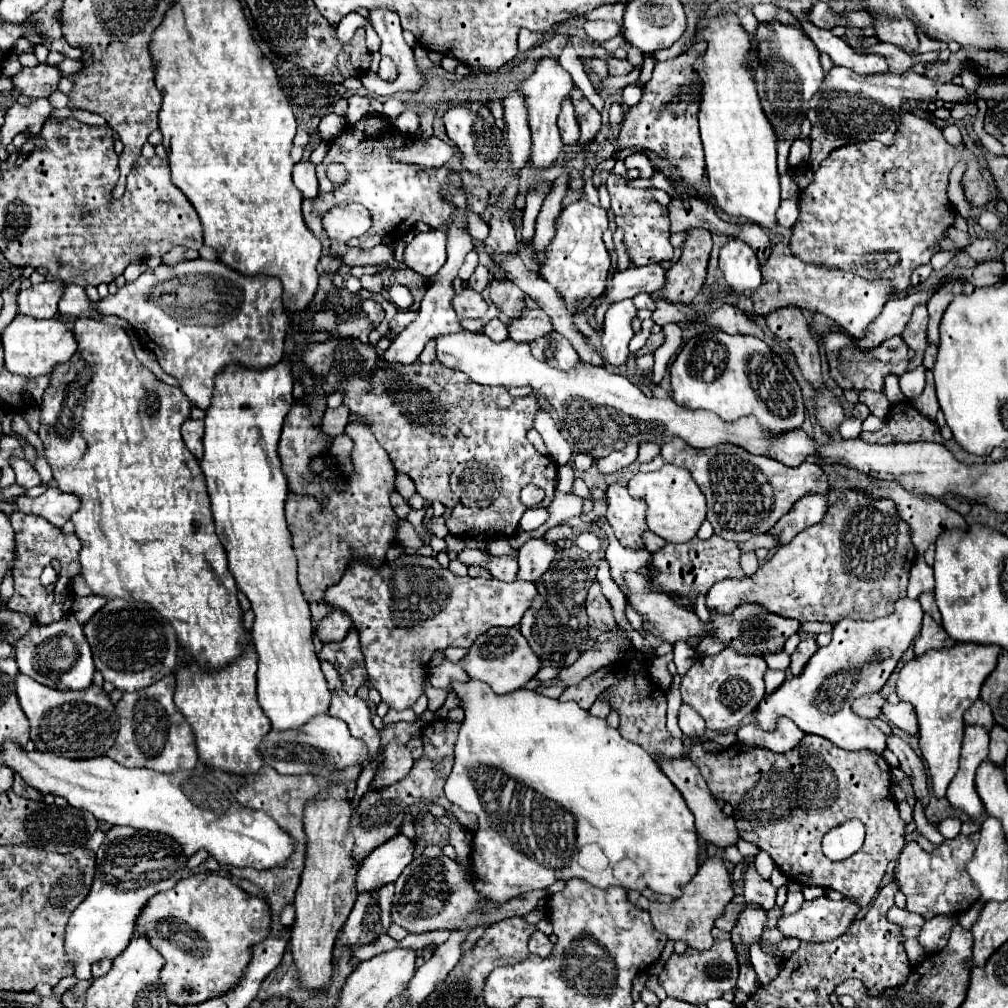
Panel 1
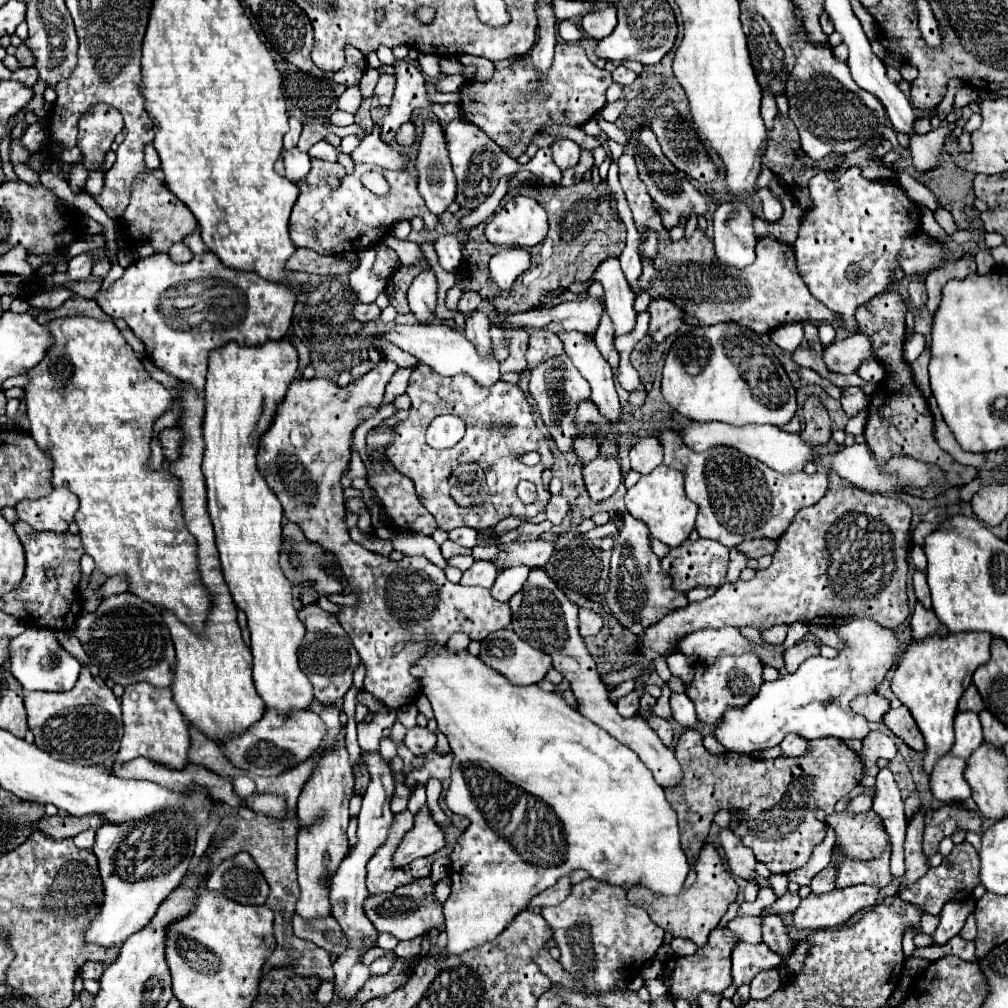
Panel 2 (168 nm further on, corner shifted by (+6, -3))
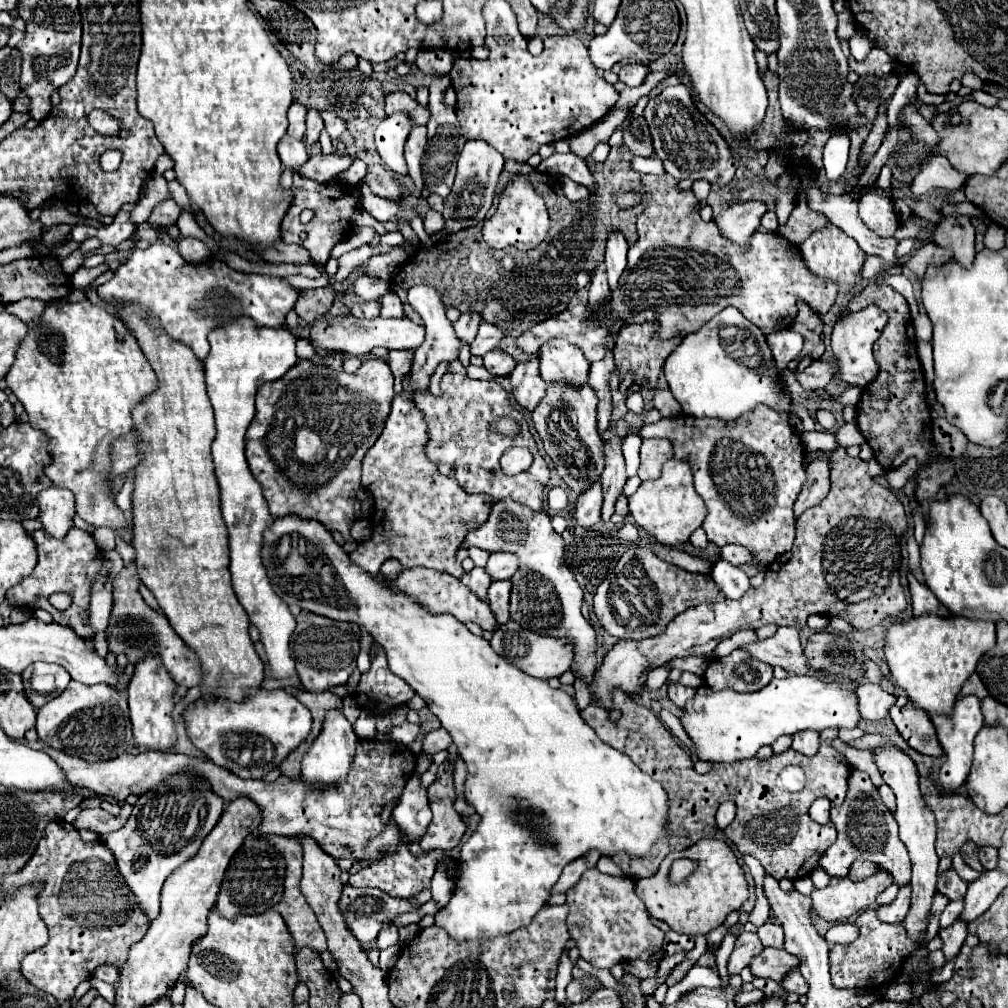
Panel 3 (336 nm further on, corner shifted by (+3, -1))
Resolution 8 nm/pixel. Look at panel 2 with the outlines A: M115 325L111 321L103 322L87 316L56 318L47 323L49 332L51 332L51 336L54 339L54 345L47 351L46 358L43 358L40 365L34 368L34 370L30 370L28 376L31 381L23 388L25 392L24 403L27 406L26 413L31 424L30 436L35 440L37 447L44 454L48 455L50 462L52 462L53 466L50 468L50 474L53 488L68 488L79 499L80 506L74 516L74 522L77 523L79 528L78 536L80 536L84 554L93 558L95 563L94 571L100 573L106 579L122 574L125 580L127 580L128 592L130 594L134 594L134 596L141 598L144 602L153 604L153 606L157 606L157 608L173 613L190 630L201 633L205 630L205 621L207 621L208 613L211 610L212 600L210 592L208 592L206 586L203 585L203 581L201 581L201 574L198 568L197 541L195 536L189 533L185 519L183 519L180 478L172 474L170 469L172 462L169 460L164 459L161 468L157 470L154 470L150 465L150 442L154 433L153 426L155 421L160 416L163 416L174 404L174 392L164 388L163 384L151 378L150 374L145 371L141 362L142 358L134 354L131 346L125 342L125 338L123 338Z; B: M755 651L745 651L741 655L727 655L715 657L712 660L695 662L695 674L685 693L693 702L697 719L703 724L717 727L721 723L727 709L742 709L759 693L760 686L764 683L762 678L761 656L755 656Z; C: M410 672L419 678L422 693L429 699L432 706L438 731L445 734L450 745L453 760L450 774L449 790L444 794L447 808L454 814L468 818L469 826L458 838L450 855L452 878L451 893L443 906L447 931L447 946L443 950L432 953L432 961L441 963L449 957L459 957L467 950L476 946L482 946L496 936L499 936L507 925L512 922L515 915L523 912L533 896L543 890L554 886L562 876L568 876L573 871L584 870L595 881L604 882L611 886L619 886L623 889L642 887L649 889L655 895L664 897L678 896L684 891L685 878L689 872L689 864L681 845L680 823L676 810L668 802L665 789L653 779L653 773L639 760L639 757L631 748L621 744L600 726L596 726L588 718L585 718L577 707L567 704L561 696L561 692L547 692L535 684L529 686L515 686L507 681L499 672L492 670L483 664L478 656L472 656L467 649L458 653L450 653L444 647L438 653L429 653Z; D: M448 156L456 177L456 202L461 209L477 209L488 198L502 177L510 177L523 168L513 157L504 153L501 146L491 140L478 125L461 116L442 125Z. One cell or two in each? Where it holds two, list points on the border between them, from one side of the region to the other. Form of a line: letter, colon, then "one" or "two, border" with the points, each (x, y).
A: one
B: one
C: one
D: one

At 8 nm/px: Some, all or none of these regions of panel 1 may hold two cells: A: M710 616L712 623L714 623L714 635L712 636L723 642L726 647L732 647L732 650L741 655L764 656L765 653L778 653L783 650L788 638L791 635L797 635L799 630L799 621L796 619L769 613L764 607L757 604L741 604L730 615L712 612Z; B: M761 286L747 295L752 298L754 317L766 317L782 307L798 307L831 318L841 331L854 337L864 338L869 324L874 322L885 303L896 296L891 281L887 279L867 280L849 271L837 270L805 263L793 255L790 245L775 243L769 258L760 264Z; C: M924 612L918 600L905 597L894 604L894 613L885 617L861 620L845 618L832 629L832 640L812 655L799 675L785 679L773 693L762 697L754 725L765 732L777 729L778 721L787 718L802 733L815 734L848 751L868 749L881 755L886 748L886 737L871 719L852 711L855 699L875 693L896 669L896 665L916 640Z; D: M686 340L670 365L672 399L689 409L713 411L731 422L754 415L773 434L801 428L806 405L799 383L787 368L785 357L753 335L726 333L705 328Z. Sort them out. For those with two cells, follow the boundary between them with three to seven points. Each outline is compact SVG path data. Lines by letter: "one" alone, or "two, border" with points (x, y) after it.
A: one
B: one
C: one
D: one

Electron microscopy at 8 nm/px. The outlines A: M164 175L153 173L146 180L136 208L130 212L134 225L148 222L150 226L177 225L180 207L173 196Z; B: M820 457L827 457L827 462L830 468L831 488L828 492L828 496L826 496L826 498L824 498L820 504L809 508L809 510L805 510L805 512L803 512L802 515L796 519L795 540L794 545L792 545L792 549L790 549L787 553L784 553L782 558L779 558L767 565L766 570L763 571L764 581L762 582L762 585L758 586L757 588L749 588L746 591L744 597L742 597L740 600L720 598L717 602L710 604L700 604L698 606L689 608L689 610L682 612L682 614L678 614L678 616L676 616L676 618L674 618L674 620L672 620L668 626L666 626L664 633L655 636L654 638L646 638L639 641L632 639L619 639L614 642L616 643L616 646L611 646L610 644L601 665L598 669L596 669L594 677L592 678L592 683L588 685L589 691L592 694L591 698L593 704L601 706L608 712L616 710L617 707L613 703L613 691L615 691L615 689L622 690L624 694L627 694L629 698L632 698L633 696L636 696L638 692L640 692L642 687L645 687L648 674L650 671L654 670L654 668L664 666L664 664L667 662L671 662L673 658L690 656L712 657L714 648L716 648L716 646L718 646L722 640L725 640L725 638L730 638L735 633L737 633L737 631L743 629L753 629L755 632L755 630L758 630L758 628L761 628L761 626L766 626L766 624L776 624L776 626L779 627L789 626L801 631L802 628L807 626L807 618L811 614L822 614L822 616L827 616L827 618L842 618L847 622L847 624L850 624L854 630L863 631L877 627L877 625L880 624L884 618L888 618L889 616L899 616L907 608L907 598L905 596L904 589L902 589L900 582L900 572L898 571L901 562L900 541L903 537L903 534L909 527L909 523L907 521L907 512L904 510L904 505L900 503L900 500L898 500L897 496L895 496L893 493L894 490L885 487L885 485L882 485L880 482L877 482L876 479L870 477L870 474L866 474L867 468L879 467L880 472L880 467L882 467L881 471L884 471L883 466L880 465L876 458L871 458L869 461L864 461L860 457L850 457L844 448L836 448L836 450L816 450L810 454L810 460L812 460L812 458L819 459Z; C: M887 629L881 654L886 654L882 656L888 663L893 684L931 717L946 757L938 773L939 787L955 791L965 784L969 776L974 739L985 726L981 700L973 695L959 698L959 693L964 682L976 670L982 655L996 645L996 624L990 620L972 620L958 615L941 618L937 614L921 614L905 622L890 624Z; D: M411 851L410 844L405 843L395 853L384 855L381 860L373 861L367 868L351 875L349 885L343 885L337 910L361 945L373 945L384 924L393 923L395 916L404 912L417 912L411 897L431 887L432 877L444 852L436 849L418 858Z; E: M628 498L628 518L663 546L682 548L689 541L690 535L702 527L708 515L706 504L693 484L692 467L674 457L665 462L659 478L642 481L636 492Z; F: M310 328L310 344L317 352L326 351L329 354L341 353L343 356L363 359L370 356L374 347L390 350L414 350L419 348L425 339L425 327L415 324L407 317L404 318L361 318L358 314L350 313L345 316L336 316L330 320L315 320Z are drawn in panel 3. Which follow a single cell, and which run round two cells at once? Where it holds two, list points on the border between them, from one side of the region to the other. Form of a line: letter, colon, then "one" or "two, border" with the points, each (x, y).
A: two, border (172, 199), (163, 199), (151, 211), (147, 221)
B: one
C: two, border (958, 696), (949, 714), (932, 714), (930, 716)
D: two, border (349, 885), (375, 887), (392, 896), (405, 896), (410, 899)
E: one
F: one

